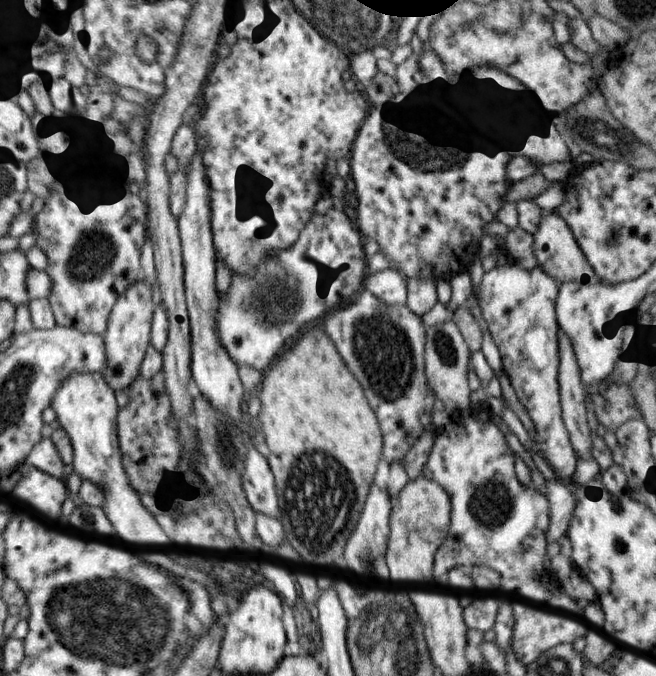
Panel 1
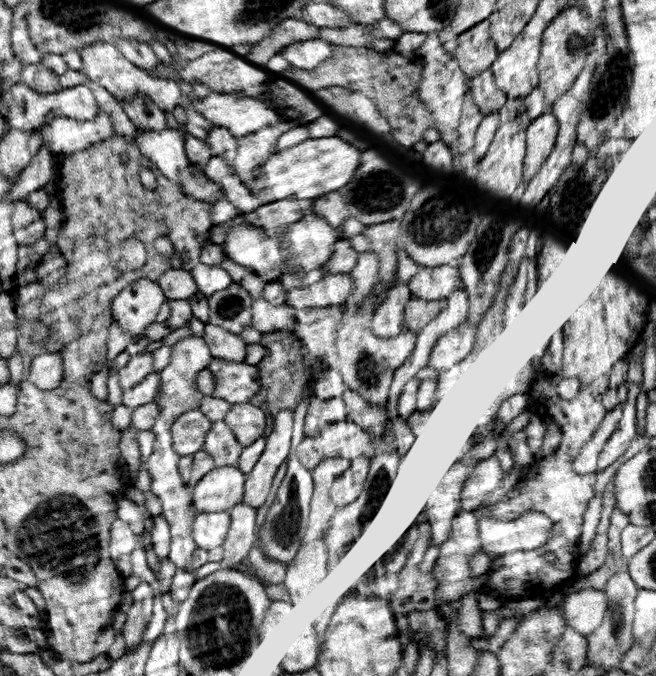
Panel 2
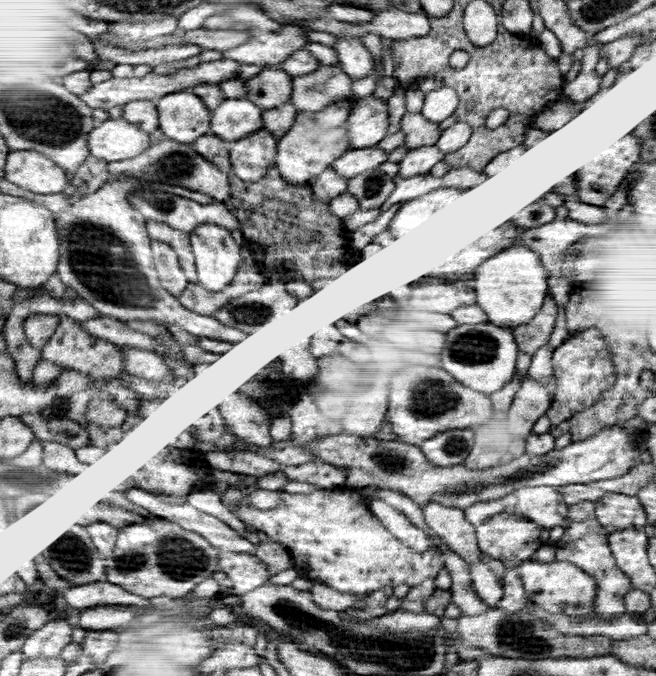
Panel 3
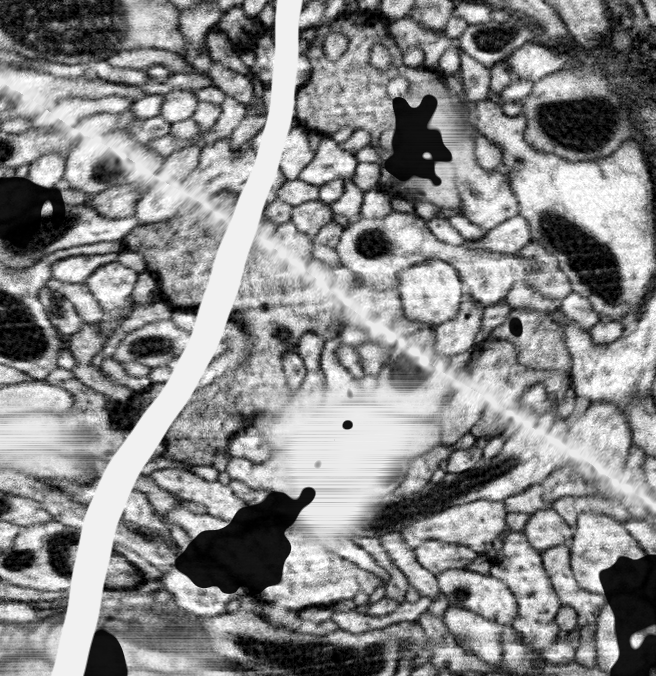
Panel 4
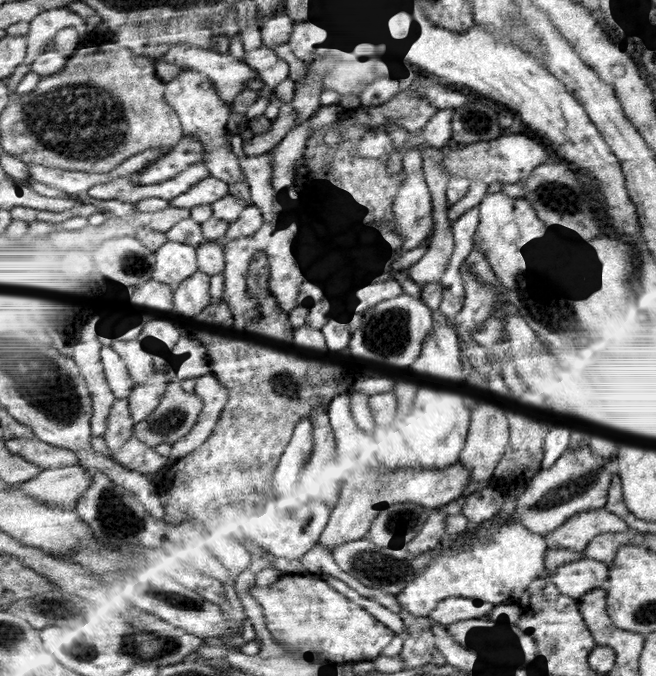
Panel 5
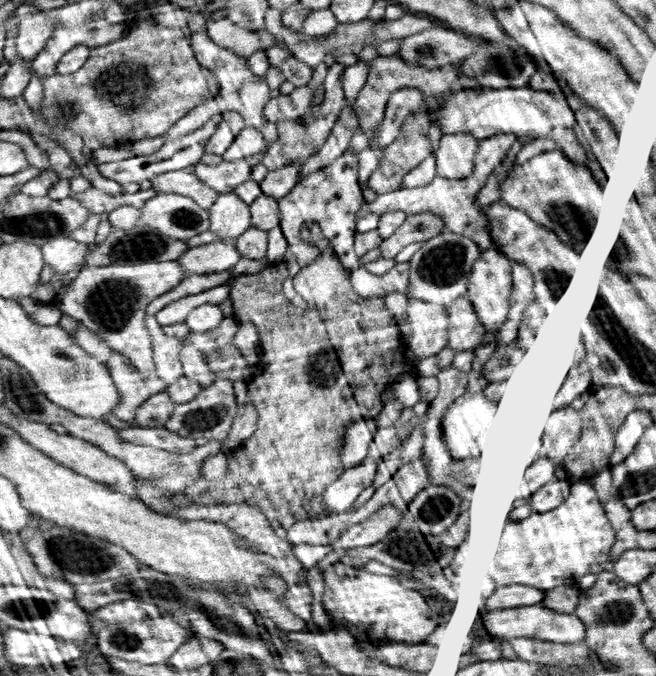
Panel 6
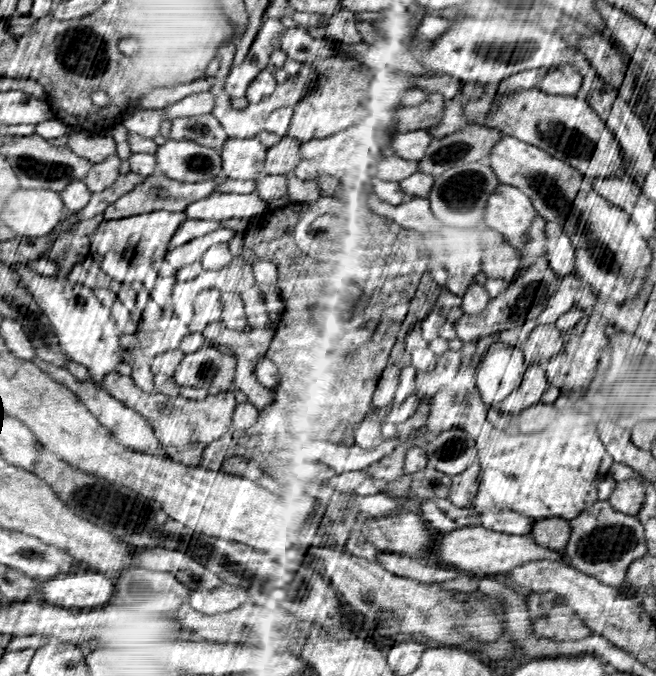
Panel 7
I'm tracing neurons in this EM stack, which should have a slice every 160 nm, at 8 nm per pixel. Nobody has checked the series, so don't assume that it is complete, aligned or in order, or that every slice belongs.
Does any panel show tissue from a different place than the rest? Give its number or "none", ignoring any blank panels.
1

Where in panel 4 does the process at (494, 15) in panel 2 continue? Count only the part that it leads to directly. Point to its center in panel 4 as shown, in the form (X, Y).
(557, 564)

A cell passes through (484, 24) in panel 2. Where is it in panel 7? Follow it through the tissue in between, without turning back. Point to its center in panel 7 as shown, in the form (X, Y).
(628, 497)

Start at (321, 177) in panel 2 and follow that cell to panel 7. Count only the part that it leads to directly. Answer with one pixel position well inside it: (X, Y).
(509, 209)

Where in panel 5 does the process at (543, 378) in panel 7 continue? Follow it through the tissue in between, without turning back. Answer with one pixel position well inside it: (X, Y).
(361, 502)

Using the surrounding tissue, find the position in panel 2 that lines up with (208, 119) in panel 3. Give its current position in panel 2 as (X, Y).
(219, 470)

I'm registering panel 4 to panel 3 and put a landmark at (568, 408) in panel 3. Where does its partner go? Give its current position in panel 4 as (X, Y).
(494, 417)

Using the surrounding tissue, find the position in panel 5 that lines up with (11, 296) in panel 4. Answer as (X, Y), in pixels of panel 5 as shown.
(68, 360)

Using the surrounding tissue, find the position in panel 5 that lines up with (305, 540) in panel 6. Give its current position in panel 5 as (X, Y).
(260, 547)

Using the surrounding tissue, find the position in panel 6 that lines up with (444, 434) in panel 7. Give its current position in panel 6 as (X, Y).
(421, 500)

